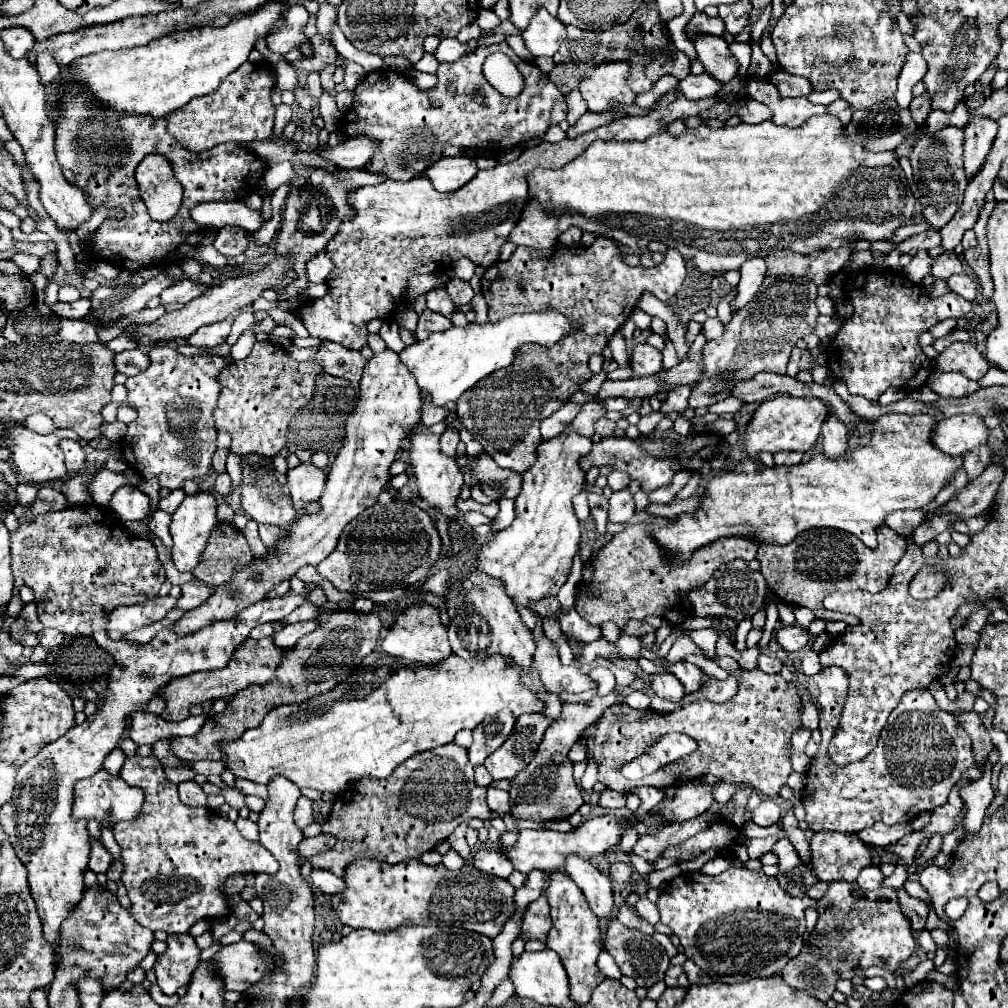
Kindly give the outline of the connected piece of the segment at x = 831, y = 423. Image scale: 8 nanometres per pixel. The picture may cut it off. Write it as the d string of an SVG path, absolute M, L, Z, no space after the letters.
M831 412L821 426L823 450L829 458L841 458L847 452L847 428L845 424Z

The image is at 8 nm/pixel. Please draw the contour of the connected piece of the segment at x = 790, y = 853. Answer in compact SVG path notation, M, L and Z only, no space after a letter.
M787 838L777 840L773 846L773 854L779 858L779 884L793 896L803 896L805 890L813 884L817 884L817 878L813 872L799 860L793 844Z

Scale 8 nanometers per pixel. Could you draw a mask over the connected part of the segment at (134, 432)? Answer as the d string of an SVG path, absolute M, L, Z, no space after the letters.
M155 346L149 350L151 366L127 378L125 386L129 390L127 402L137 410L137 420L127 426L127 434L121 440L121 450L129 466L141 472L143 480L159 480L163 488L175 490L183 488L187 480L203 480L211 470L211 458L217 450L217 428L213 418L213 406L217 404L221 384L217 382L217 374L229 366L233 360L231 356L217 356L217 354L203 354L203 356L181 356L177 350L169 346Z

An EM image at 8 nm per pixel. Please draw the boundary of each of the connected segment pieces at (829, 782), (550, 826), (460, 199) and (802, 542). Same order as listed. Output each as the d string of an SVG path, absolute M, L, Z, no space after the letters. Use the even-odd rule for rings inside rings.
M837 666L823 668L819 674L807 678L807 690L809 690L809 696L813 698L815 706L819 708L819 730L823 734L821 746L807 770L805 790L801 792L805 810L807 810L805 822L807 822L809 830L813 830L813 832L821 832L821 830L859 832L863 828L873 826L875 822L885 822L889 826L899 824L899 822L911 822L919 812L943 806L947 802L951 788L961 778L975 780L981 776L981 772L977 770L977 766L973 762L969 734L965 730L961 730L961 726L957 724L953 714L949 714L937 706L935 698L929 694L929 690L905 692L899 706L889 714L889 722L881 730L877 748L871 754L867 754L861 762L837 766L835 762L831 762L829 754L827 754L827 746L839 725L843 704L847 698L847 690L849 690L847 674L845 674L845 670L841 670Z
M563 818L563 820L545 820L541 824L543 824L545 830L557 830L557 832L569 832L569 830L573 830L573 826L569 824L567 818Z
M677 88L677 100L665 108L653 110L647 116L619 118L607 126L585 132L573 140L565 138L557 144L541 142L539 146L527 148L517 160L509 164L497 164L489 170L477 172L477 176L471 182L467 182L463 188L449 194L437 192L433 184L423 176L413 178L409 182L385 180L375 186L363 186L363 188L347 192L347 202L355 210L355 216L345 218L337 234L325 246L325 256L329 256L331 262L335 264L335 268L325 278L325 286L329 288L329 294L323 298L313 298L309 306L301 306L299 320L303 322L303 326L309 330L313 338L331 340L331 342L339 342L345 348L361 350L363 346L367 346L367 324L371 320L389 320L399 310L399 306L405 300L407 280L411 276L441 274L457 258L469 258L471 262L481 264L485 268L493 266L499 260L501 246L509 238L509 232L519 220L519 214L527 200L527 180L525 180L527 172L531 172L533 168L561 168L571 160L571 148L587 148L589 142L593 140L645 140L657 134L659 130L663 130L665 126L669 126L677 118L685 120L689 116L697 116L709 104L711 104L709 100L701 100L701 102L687 100L685 96L681 96L681 90Z
M883 526L883 538L879 538L879 546L875 550L867 550L855 536L847 532L819 532L817 528L813 528L799 534L787 546L761 544L755 558L761 564L759 572L765 576L769 590L775 592L785 604L805 606L813 610L817 618L829 620L829 610L823 608L823 598L827 594L851 590L885 590L895 564L905 554L905 548L905 540L899 534L893 534L893 530L889 530L887 526ZM835 540L843 540L845 548L837 550Z

